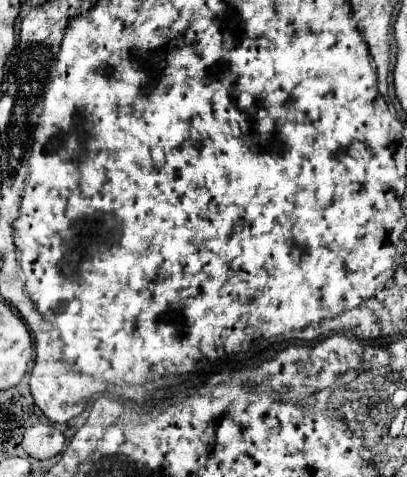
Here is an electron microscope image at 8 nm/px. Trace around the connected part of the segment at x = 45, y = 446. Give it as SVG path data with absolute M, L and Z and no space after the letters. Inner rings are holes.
M45 422L33 424L23 434L25 452L37 460L45 460L59 454L63 446L65 446L65 436L61 434L61 430Z

